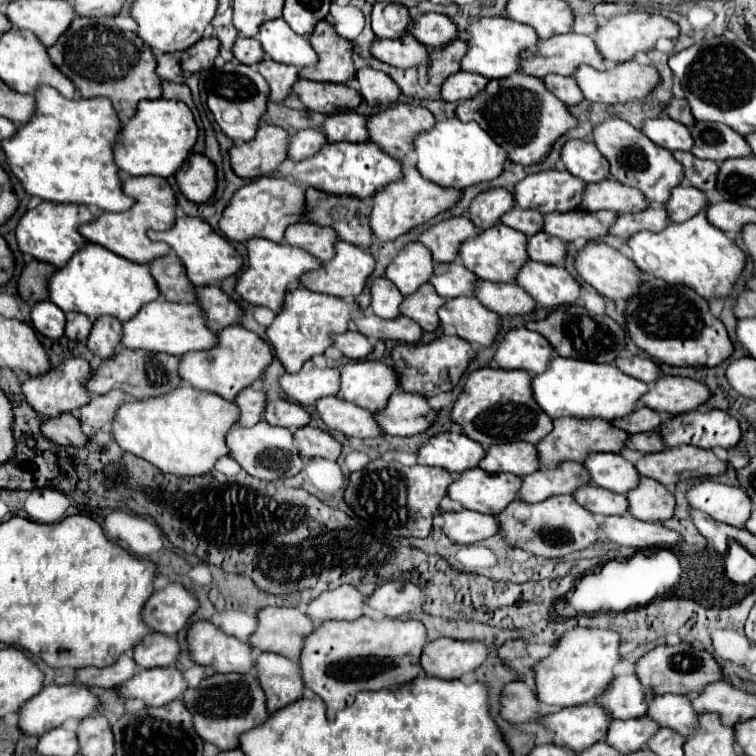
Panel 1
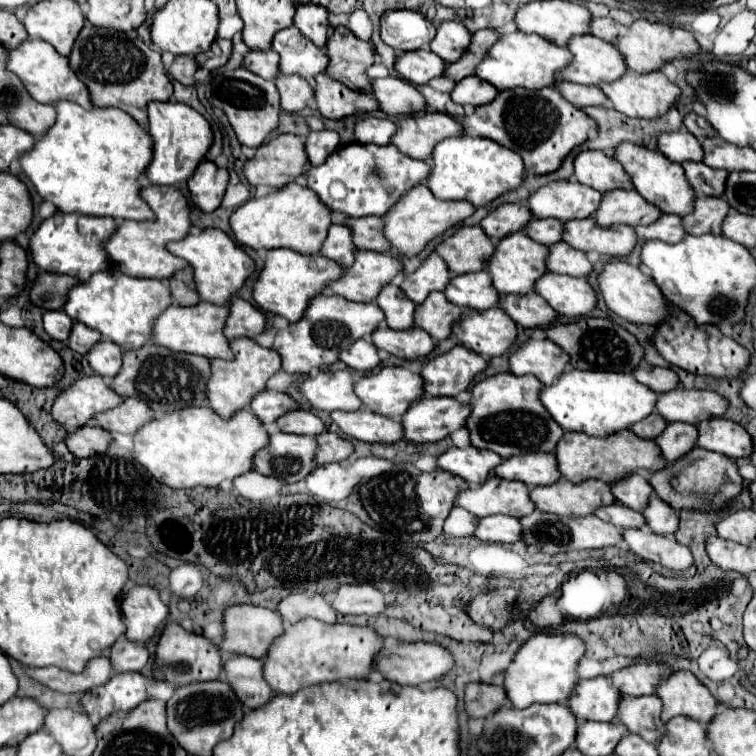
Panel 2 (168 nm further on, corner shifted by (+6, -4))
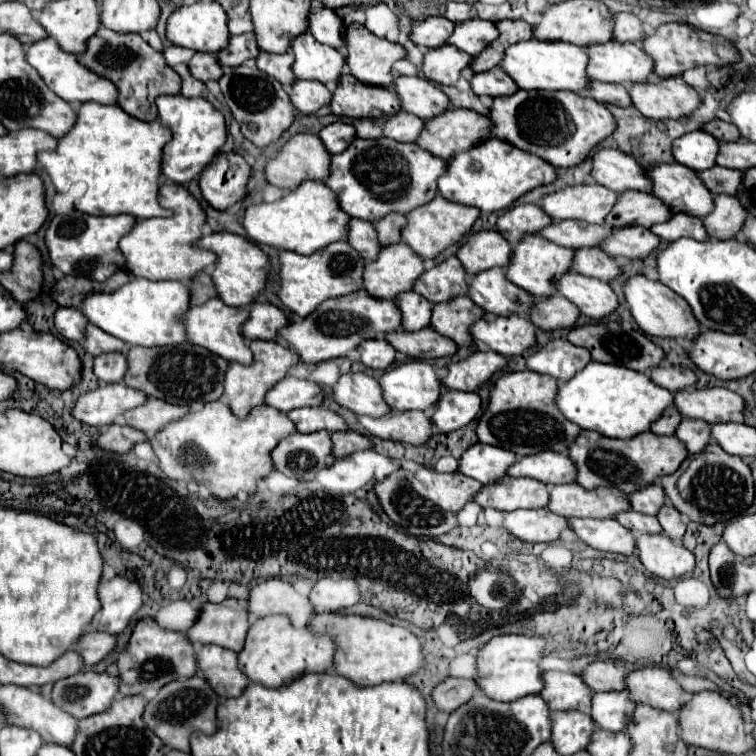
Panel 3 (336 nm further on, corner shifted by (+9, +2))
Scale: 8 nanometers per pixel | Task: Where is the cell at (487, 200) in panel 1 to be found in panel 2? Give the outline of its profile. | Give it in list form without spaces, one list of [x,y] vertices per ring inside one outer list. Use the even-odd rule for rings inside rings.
[[[503,204],[497,210],[493,210],[481,222],[481,226],[483,226],[485,234],[497,244],[505,236],[525,228],[531,222],[531,218],[533,218],[533,214],[529,212],[529,208],[525,204]]]

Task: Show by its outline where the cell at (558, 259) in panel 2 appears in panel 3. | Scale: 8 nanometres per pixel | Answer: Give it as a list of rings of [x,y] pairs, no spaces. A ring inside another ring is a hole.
[[[580,248],[574,250],[574,258],[572,258],[572,272],[580,272],[584,276],[592,276],[598,280],[612,280],[620,274],[620,268],[616,264],[616,260],[608,254],[604,254],[600,248]]]

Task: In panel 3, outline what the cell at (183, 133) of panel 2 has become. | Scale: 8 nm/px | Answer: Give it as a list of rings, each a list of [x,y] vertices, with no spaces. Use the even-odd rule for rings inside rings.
[[[182,94],[160,96],[156,98],[156,106],[158,118],[172,132],[172,140],[162,150],[162,176],[176,184],[186,184],[204,170],[208,160],[212,160],[218,148],[226,142],[224,116],[218,110],[214,110],[214,106],[208,100],[184,98]]]

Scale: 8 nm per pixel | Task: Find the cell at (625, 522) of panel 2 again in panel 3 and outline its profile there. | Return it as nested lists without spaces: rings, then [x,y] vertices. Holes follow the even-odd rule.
[[[626,510],[614,516],[622,526],[626,526],[628,530],[636,532],[636,534],[658,534],[662,532],[662,526],[658,524],[656,516],[644,516],[640,512],[634,510]]]

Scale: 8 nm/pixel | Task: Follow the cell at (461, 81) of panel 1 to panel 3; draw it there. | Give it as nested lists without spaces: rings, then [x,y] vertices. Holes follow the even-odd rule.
[[[498,68],[474,74],[470,78],[470,86],[476,96],[510,96],[518,90],[516,84],[512,82],[512,78],[508,78]]]

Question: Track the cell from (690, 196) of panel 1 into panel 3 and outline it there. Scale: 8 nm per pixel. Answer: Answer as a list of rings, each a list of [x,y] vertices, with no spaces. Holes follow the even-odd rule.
[[[716,194],[714,196],[714,210],[702,218],[704,228],[710,238],[728,240],[738,234],[746,218],[746,210],[734,196]]]

